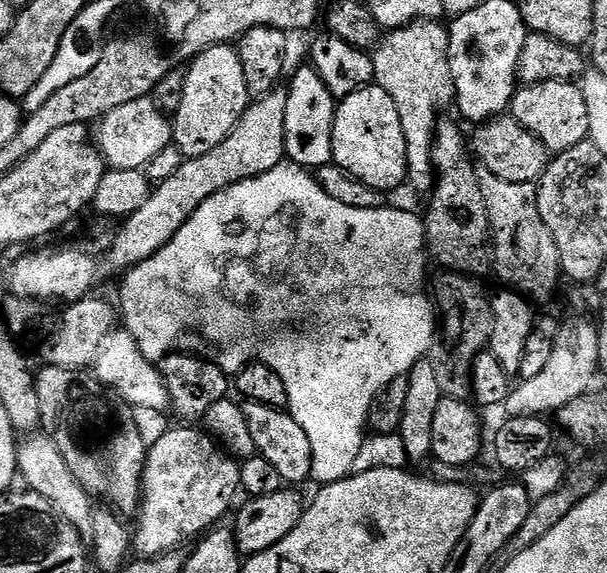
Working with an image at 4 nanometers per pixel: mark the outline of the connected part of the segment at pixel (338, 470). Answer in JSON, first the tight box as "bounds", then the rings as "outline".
{"bounds":[117,165,437,486],"outline":[[[278,165],[273,167],[273,171],[265,171],[265,175],[245,179],[205,199],[205,203],[201,203],[201,207],[197,207],[197,211],[189,215],[181,231],[177,231],[177,235],[173,235],[173,239],[169,239],[169,243],[161,247],[161,251],[157,251],[140,265],[126,270],[124,277],[127,278],[119,289],[119,301],[117,300],[121,325],[135,340],[145,359],[158,363],[171,353],[189,353],[207,358],[229,375],[240,373],[252,361],[259,361],[281,375],[281,383],[285,383],[287,392],[287,409],[291,417],[301,423],[301,428],[305,430],[305,435],[309,435],[309,443],[313,447],[310,480],[319,481],[320,486],[332,485],[334,481],[351,476],[353,459],[356,459],[365,438],[367,416],[373,399],[388,385],[406,378],[411,368],[432,352],[437,341],[437,313],[425,288],[429,281],[429,250],[424,218],[420,214],[418,217],[415,213],[390,207],[345,207],[345,203],[325,195],[318,180],[302,165]]]}

